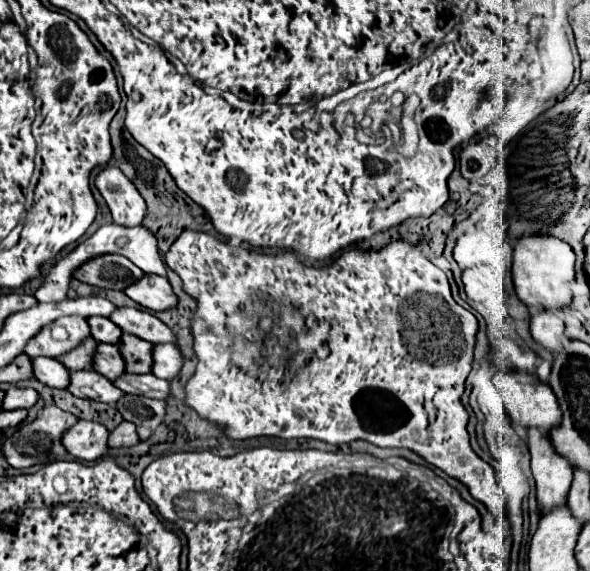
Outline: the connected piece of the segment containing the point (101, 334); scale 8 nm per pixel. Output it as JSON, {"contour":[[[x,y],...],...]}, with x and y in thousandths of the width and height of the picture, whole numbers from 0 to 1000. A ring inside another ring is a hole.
{"contour":[[[149,555],[146,562],[149,562],[149,573],[153,573],[153,587],[163,597],[169,597],[169,601],[200,601],[207,580],[186,559],[180,559],[180,555]]]}

